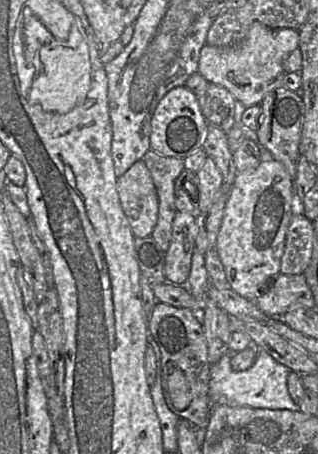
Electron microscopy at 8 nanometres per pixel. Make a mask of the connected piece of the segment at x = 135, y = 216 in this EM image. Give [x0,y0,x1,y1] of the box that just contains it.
[117,159,158,238]

